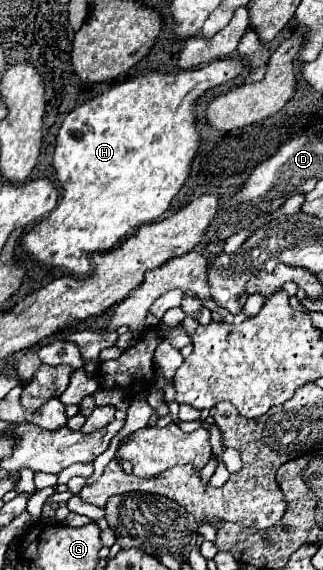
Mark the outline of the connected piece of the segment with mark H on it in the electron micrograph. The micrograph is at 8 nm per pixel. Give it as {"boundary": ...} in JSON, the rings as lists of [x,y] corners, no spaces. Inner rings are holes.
{"boundary":[[[227,58],[215,60],[195,70],[153,70],[133,80],[115,84],[111,90],[69,112],[63,126],[59,128],[53,154],[53,168],[61,186],[61,200],[49,216],[45,216],[23,236],[23,250],[31,252],[31,258],[39,264],[59,266],[75,276],[85,276],[91,270],[93,254],[113,250],[127,234],[157,220],[169,208],[171,200],[191,174],[191,162],[201,142],[195,120],[197,100],[207,90],[235,80],[243,68],[245,64],[241,60]]]}

